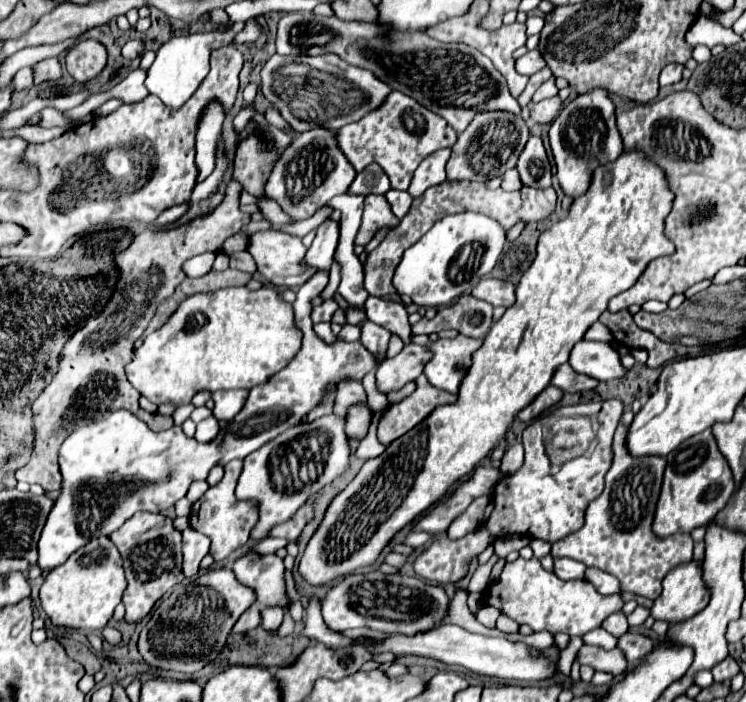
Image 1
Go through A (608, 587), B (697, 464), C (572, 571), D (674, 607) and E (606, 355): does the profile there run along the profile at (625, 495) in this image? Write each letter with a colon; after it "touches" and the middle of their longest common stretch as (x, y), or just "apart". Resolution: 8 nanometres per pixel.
A: touches (607, 573)
B: touches (655, 508)
C: touches (572, 559)
D: touches (667, 574)
E: apart

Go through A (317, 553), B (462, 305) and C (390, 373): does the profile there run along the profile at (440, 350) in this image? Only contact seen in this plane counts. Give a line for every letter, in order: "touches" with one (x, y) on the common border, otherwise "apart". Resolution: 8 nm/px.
A: touches (467, 368)
B: touches (466, 335)
C: touches (428, 359)

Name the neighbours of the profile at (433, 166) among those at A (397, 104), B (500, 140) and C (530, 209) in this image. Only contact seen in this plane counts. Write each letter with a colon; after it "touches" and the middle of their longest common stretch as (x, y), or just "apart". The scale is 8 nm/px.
A: touches (422, 161)
B: touches (447, 162)
C: touches (429, 188)

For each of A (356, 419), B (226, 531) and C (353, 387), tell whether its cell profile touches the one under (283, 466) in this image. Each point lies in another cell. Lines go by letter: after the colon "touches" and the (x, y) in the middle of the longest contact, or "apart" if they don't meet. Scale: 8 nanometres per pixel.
A: touches (345, 429)
B: touches (246, 499)
C: touches (338, 414)

